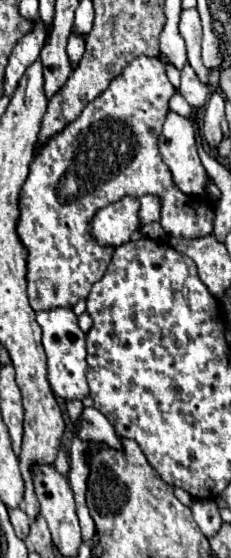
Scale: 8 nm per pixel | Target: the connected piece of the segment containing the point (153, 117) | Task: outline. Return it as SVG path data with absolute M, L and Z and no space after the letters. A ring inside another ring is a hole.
M140 56L140 58L132 60L132 62L122 70L122 74L116 76L116 78L110 82L110 86L82 110L82 114L80 114L74 122L70 122L60 134L52 136L52 138L44 144L44 148L42 148L38 154L34 154L32 164L30 164L30 174L28 174L26 182L24 182L24 186L22 186L22 192L20 192L20 222L18 222L16 232L18 232L20 240L22 240L22 244L28 248L28 274L26 274L26 278L28 278L28 298L30 298L30 306L32 306L36 312L40 312L40 310L50 310L50 308L62 308L62 306L72 308L80 298L86 298L88 292L90 292L90 288L92 288L92 284L94 284L96 280L100 280L100 276L104 276L106 266L108 266L108 262L110 262L110 258L112 258L112 250L110 250L110 248L102 248L102 246L98 246L98 244L92 240L92 236L90 236L90 220L92 220L92 216L96 214L98 208L108 206L108 204L112 204L112 202L116 202L116 200L122 200L124 196L134 196L134 198L140 198L140 196L144 196L144 194L160 196L160 204L162 204L162 218L160 218L160 224L162 224L162 228L164 228L164 232L166 232L168 236L192 240L192 238L196 238L196 236L208 236L208 234L212 234L212 230L214 230L214 204L210 206L210 202L208 202L206 198L200 200L200 198L194 198L194 196L188 196L188 194L180 192L180 188L176 188L176 184L172 184L172 174L168 172L168 166L160 160L158 138L160 138L162 124L164 124L164 120L166 120L166 114L168 114L168 100L170 100L174 94L176 94L176 88L170 84L170 80L168 80L168 76L166 76L166 72L164 72L162 60L160 60L160 58Z

